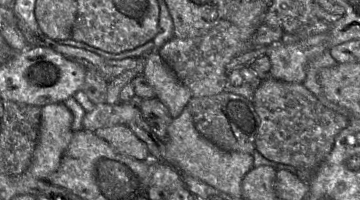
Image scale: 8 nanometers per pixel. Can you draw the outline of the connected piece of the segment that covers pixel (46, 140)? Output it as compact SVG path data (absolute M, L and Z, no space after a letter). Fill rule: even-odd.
M64 103L42 107L37 145L24 173L39 180L47 180L58 169L73 133L72 120L72 113Z

